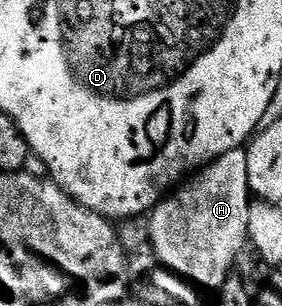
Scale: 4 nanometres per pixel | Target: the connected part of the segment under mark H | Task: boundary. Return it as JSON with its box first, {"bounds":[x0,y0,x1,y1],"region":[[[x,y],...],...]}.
{"bounds":[149,148,252,290],"region":[[[233,148],[228,154],[217,156],[194,178],[183,192],[175,191],[149,213],[150,238],[163,267],[197,287],[218,290],[233,269],[232,254],[249,235],[252,193],[248,186],[246,148]]]}

